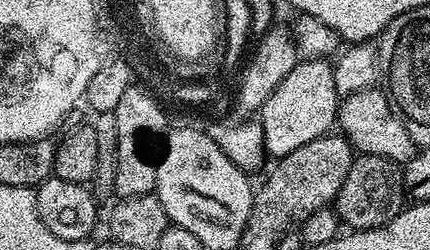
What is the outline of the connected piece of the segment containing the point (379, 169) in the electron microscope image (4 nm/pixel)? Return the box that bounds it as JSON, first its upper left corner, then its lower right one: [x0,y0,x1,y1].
[334,154,405,231]

